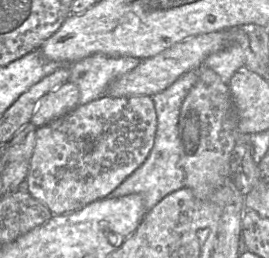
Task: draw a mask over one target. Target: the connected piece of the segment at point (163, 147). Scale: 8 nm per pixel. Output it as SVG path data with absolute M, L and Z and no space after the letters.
M199 69L190 70L182 74L169 87L152 96L157 113L157 130L151 152L143 164L115 188L108 197L117 198L129 194L139 194L142 197L144 207L149 211L164 197L184 187L185 175L180 165L178 122L183 101L196 83L199 73Z

